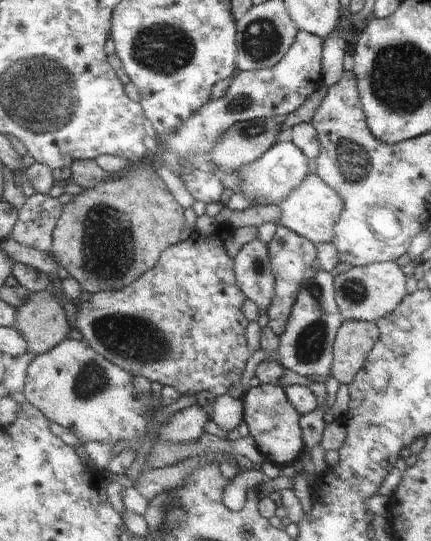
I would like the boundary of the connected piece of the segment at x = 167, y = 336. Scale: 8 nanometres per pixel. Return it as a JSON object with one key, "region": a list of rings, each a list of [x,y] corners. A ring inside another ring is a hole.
{"region":[[[196,231],[187,239],[178,244],[168,247],[160,257],[159,263],[152,270],[145,272],[138,280],[130,286],[119,291],[100,291],[92,296],[86,296],[80,301],[80,308],[77,311],[76,327],[80,330],[84,340],[96,349],[104,358],[112,364],[119,366],[132,377],[144,377],[150,382],[158,382],[162,386],[172,386],[181,394],[200,394],[200,392],[212,392],[216,397],[230,394],[230,390],[239,386],[240,378],[246,370],[248,358],[252,356],[250,346],[246,342],[246,328],[248,328],[248,318],[242,312],[242,306],[246,302],[247,296],[239,287],[235,273],[235,259],[230,256],[224,241],[220,241],[218,234],[204,236]]]}

